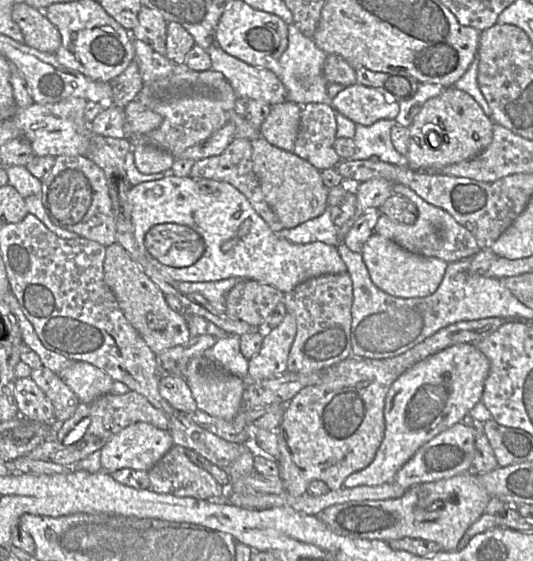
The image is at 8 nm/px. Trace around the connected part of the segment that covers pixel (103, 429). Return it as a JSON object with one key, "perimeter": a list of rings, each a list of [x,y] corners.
{"perimeter":[[[130,390],[125,394],[108,393],[89,404],[90,425],[83,437],[71,445],[62,445],[57,440],[45,441],[25,456],[33,460],[52,462],[65,467],[72,467],[101,448],[117,433],[127,426],[137,423],[149,423],[159,429],[169,431],[169,419],[160,409],[153,406],[143,395]]]}

